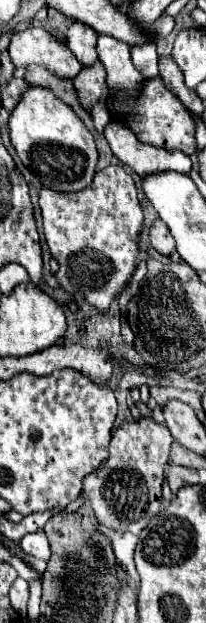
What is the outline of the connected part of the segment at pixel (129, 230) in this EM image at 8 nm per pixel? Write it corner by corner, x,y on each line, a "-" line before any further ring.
108,166
104,170
98,172
98,180
92,184
92,188
88,190
82,190
80,194
76,192
56,192
56,190
50,190
50,188
42,188
40,194
38,194
38,204
40,204
40,210
42,210
42,218
44,218
44,236
46,236
46,244
50,248
50,254
58,260
60,264
60,270
56,272
56,280
58,280
58,286
62,290
66,290
70,296
76,296
76,298
84,298
92,308
96,308
100,314
106,314
112,300
116,296
120,296
124,292
124,288
130,284
134,272
136,272
136,266
138,266
138,256
140,256
140,234
144,230
144,214
142,214
142,208
140,208
140,202
138,202
138,196
136,196
136,186
134,186
134,180
124,172
124,168
120,166

